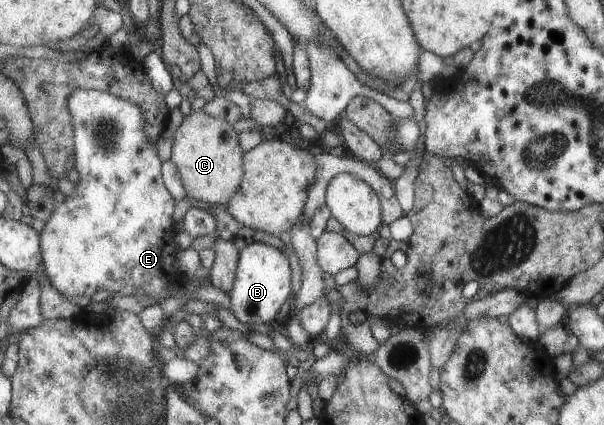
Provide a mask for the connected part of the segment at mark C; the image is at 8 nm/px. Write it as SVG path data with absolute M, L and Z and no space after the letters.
M205 108L190 111L184 117L181 126L176 130L173 138L171 158L177 164L182 174L184 187L188 196L211 204L224 204L227 206L229 199L237 192L245 174L244 156L246 152L240 143L240 134L230 122L211 116Z

